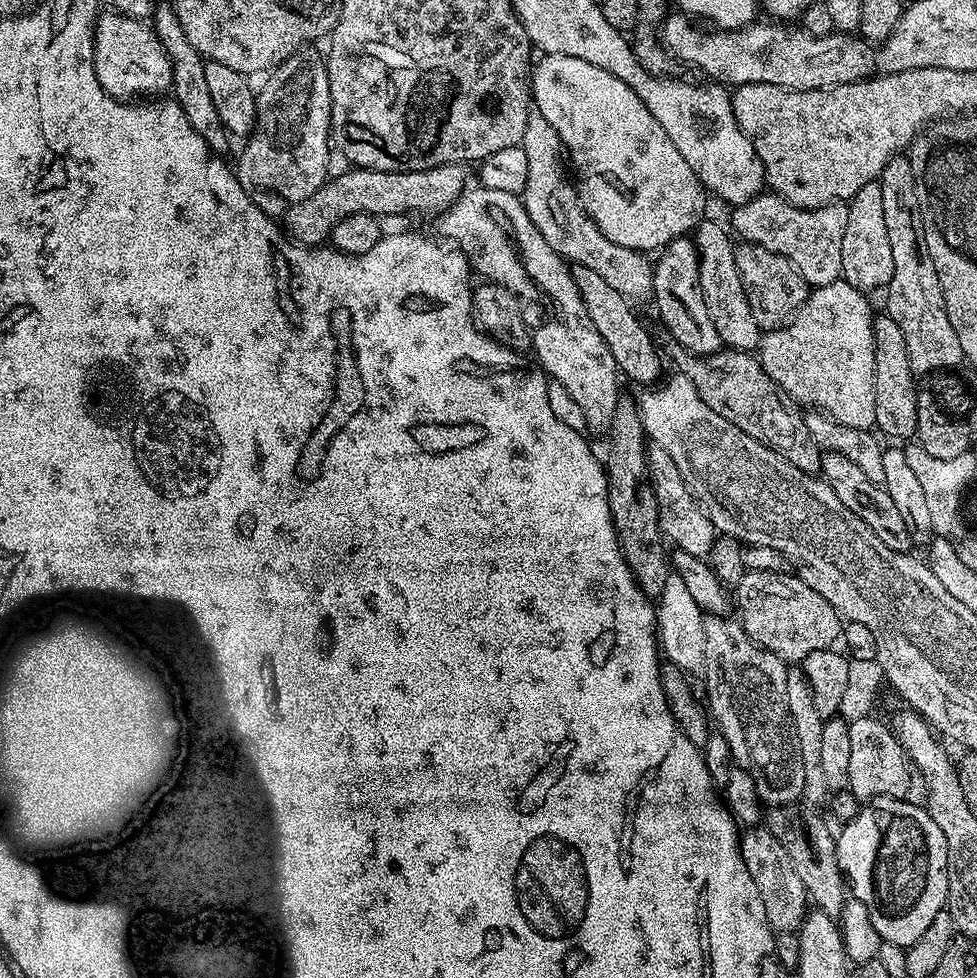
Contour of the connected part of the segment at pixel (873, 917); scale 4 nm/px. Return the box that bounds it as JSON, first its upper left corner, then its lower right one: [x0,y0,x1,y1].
[836,796,948,948]

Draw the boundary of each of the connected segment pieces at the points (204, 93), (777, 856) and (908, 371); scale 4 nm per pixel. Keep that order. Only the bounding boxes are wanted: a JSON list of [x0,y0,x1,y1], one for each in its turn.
[[150,3,230,154],[740,826,810,933],[872,314,918,442]]

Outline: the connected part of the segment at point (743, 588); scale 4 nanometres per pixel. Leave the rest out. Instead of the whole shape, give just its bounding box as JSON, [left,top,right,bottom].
[734,571,843,664]

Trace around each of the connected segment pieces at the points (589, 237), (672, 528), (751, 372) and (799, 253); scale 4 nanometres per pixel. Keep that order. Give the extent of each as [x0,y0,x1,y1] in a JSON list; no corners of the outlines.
[[522,110,653,302],[646,444,717,558],[668,342,822,474],[730,194,847,288]]

